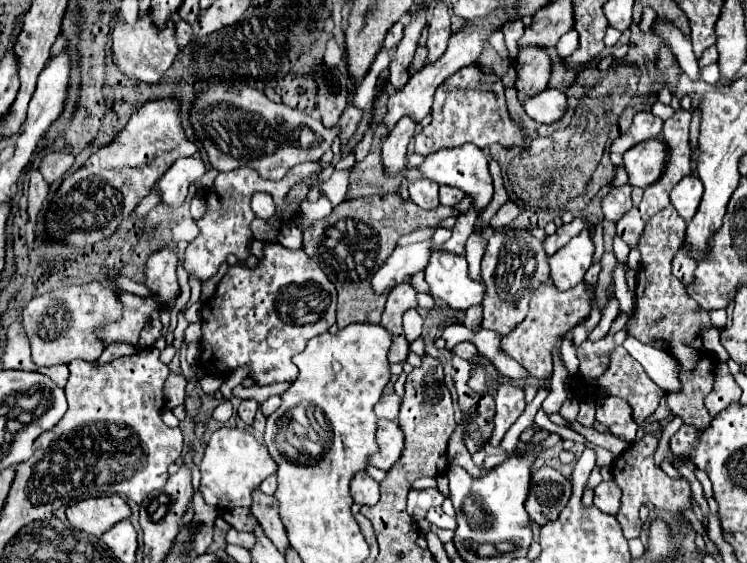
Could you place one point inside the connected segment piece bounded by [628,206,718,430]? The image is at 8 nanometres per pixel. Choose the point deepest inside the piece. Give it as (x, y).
(665, 315)

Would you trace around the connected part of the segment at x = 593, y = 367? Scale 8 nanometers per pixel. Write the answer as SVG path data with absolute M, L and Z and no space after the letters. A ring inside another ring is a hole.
M626 330L618 332L618 334L608 334L598 342L590 342L584 340L578 346L578 360L580 360L580 374L584 374L586 378L596 378L600 376L606 368L608 368L608 354L610 350L614 350L616 346L620 346L626 338Z

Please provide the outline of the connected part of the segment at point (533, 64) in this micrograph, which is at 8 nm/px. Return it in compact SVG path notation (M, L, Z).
M536 46L522 48L518 54L516 72L518 72L516 96L518 102L524 102L548 88L550 56L546 54L544 48L536 48Z

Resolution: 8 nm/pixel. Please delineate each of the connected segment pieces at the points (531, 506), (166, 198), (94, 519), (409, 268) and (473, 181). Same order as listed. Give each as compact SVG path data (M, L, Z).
M538 468L532 472L532 484L524 502L532 522L544 526L558 518L570 500L570 480L554 468Z
M198 156L176 160L164 172L160 182L156 182L156 190L160 192L160 202L168 206L180 206L188 196L188 186L198 178L202 178L204 172L206 164Z
M106 496L106 498L88 498L76 502L74 506L66 508L68 522L82 532L88 532L100 538L108 532L114 524L130 518L130 506L120 496Z
M420 242L414 246L402 246L392 252L392 256L378 268L376 276L372 278L372 290L376 294L390 292L398 284L402 284L408 276L420 272L428 264L430 250L434 248L434 242Z
M468 142L458 148L444 148L444 150L438 150L436 154L428 154L424 162L418 166L418 170L428 180L434 180L438 184L448 182L450 186L456 186L468 194L474 194L474 208L478 210L478 214L492 198L492 178L488 172L488 160L478 146L472 146Z

